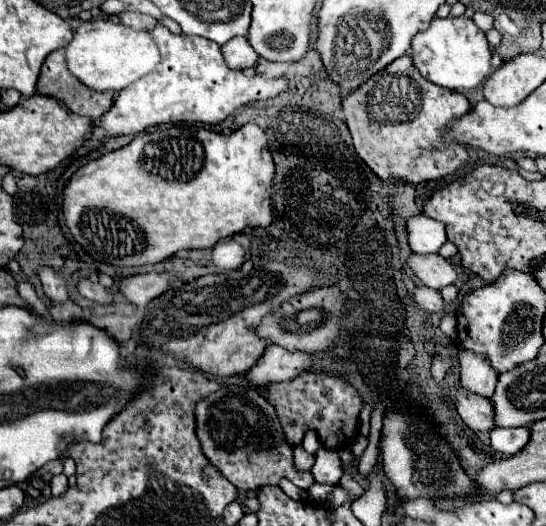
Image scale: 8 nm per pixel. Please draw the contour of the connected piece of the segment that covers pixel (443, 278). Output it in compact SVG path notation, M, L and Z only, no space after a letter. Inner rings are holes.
M411 254L409 266L415 270L419 282L433 290L443 290L445 286L451 286L457 280L455 266L449 260L441 258L439 254L427 254L427 256Z

